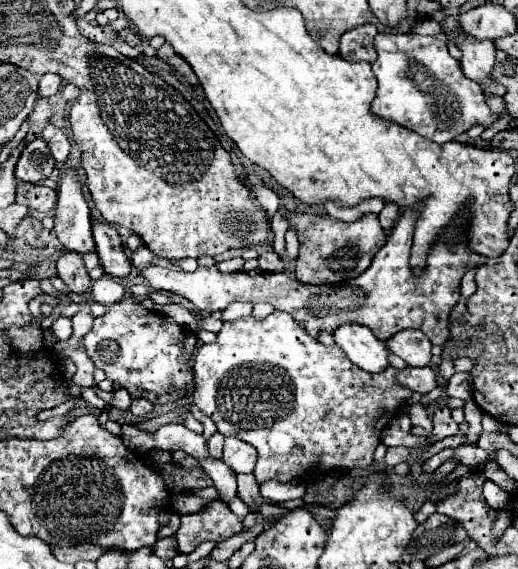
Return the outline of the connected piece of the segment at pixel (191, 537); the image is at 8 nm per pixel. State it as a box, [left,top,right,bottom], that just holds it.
[176,501,242,553]

